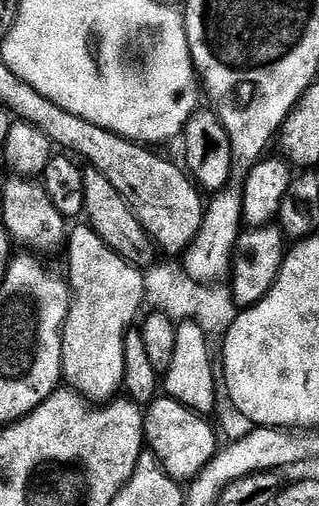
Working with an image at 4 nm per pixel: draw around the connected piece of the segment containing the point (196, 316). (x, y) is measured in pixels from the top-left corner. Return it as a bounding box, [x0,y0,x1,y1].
[145,263,236,337]

